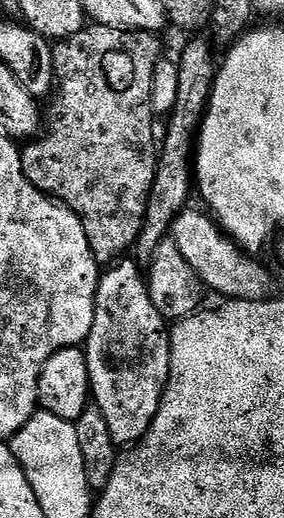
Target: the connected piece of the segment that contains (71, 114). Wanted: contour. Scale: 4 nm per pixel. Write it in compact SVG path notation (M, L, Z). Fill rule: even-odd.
M88 24L84 26L81 32L74 34L73 37L60 41L53 54L53 70L58 75L57 86L59 82L59 91L55 94L56 118L52 120L51 127L47 131L44 129L38 137L28 141L21 150L21 168L25 172L27 179L42 194L54 196L64 206L68 206L83 221L85 236L89 240L91 250L95 254L95 261L100 264L114 263L116 259L130 251L127 250L130 246L132 249L138 243L139 234L143 230L143 217L147 214L147 201L150 198L150 190L153 188L156 163L159 161L160 156L160 151L157 149L157 138L155 142L154 120L156 121L156 119L153 117L151 108L153 76L155 75L157 64L161 61L159 42L155 38L158 37L149 30L118 30L112 26Z

